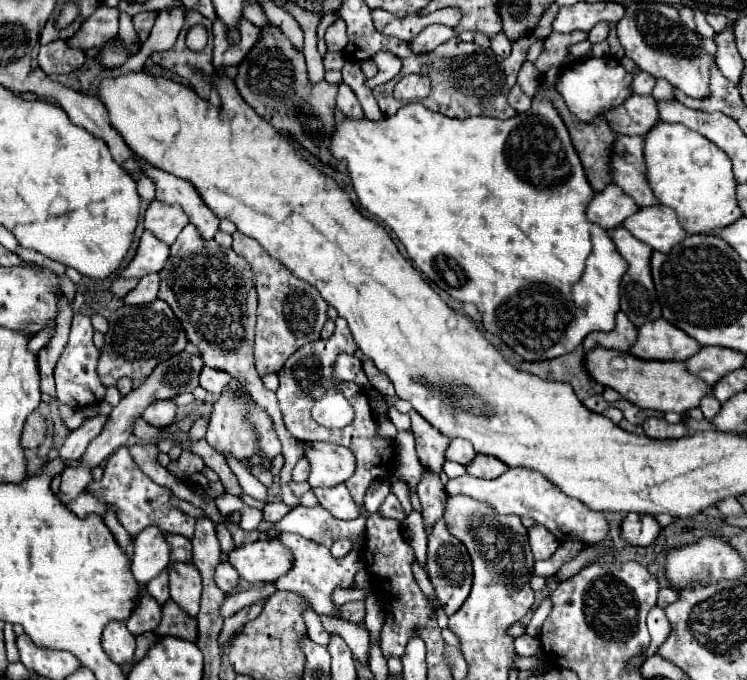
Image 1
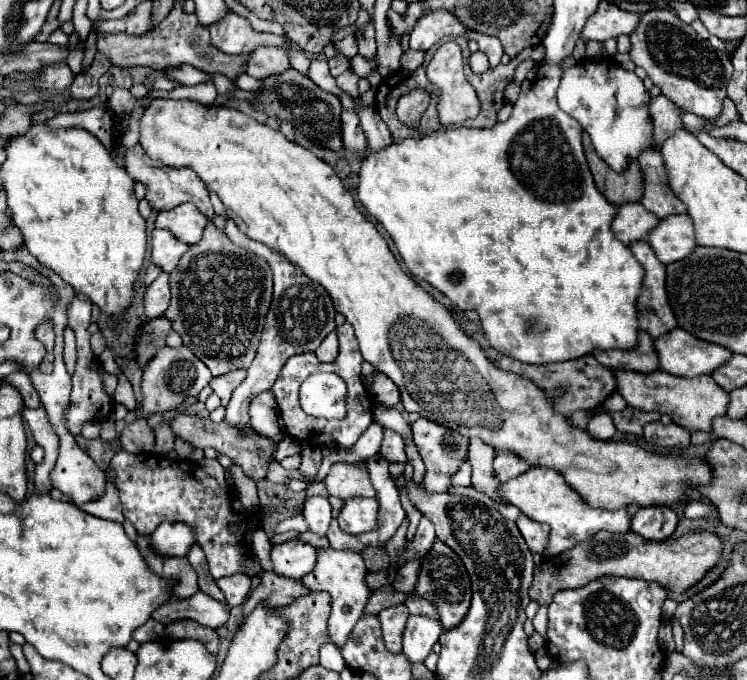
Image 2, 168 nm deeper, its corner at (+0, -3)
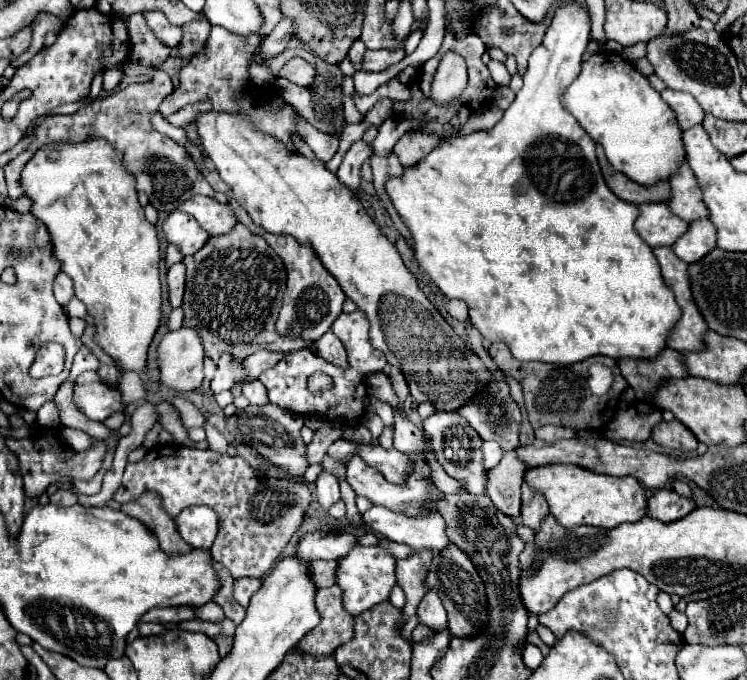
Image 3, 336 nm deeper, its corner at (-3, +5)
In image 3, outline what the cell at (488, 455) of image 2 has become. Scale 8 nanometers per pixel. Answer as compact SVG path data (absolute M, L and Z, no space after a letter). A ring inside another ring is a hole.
M508 451L502 461L488 471L486 495L492 499L498 511L520 517L520 487L524 477L524 463L516 459L516 451Z

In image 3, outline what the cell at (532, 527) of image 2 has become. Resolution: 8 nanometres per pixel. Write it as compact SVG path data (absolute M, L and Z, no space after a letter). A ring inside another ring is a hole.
M522 487L522 509L520 509L520 521L522 525L530 527L532 531L540 531L542 519L548 517L548 505L540 495L532 495L528 487Z

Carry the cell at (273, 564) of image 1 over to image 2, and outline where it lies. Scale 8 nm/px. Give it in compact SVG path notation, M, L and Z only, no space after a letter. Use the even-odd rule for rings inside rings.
M299 539L273 545L271 549L271 561L275 565L275 573L291 579L305 577L313 569L313 563L317 563L315 557L317 549Z

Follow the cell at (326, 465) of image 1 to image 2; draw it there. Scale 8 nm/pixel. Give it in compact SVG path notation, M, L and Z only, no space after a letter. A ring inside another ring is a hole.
M335 463L325 477L325 485L329 495L339 499L353 499L353 497L375 497L375 489L369 479L369 471L349 463Z

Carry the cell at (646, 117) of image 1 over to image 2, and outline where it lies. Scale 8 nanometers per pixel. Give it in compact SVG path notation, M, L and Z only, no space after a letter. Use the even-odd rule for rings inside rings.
M665 95L653 97L649 103L651 109L651 119L653 119L653 137L657 145L663 145L663 141L679 131L683 127L681 123L681 109L667 99Z

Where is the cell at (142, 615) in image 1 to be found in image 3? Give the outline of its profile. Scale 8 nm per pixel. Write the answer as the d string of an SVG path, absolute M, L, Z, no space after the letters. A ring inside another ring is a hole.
M138 623L138 631L142 637L148 637L148 635L158 635L166 631L166 627L162 623Z

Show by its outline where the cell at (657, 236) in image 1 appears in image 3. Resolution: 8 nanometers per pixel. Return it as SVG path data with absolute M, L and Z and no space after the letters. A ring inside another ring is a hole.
M696 219L688 225L688 231L676 239L672 251L686 263L704 257L712 247L716 247L716 233L710 219Z

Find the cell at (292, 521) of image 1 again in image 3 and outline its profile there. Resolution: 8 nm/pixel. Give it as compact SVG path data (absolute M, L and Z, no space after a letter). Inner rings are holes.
M322 471L316 479L316 501L318 505L328 511L336 501L340 499L340 487L338 479L326 471Z

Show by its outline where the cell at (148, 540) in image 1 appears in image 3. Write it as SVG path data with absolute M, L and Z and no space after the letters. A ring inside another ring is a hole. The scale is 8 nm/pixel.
M200 505L200 507L186 507L178 517L174 517L176 529L186 543L194 549L210 549L212 541L216 539L218 531L218 515Z

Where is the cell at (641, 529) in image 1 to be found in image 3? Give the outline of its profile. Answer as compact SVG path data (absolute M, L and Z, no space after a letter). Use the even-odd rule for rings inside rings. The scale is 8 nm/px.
M658 489L648 497L648 517L662 523L672 523L686 517L694 509L694 501L676 495L672 489Z

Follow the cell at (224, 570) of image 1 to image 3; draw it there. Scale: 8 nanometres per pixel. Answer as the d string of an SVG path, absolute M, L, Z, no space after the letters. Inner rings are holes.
M240 577L240 579L234 579L234 599L242 605L242 607L248 607L250 603L250 597L260 589L260 581L258 579L252 579L252 577Z

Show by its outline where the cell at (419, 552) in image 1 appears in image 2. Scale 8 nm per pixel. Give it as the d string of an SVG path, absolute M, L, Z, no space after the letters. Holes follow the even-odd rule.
M425 417L417 419L413 425L411 425L411 431L413 431L413 439L415 439L415 445L419 449L419 455L427 467L427 473L425 473L425 479L423 479L423 485L427 491L435 491L435 493L443 493L443 491L449 491L453 485L451 485L451 477L459 471L459 467L465 463L467 459L467 449L469 449L469 439L465 439L461 433L449 429L449 427L443 427L435 421L429 421Z

